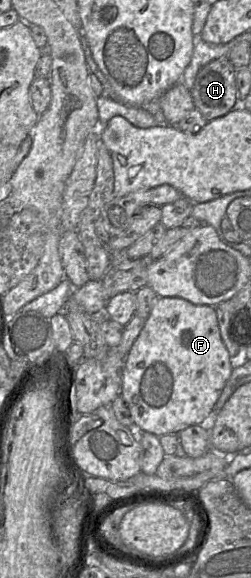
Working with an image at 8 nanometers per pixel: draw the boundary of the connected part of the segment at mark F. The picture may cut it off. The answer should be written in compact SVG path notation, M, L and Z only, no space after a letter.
M159 297L126 356L121 396L129 405L137 428L158 437L179 433L191 425L200 425L208 417L232 371L231 356L221 338L215 307L195 305L183 298Z

